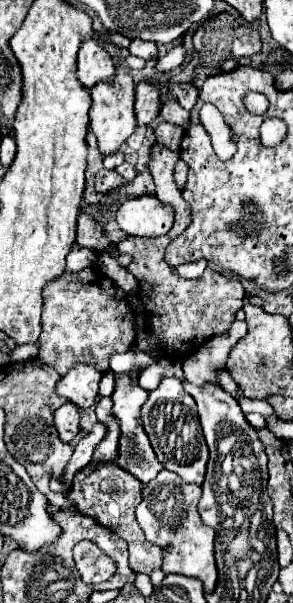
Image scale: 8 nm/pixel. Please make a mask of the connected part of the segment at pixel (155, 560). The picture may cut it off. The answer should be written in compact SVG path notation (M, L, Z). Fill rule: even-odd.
M90 463L74 477L74 487L68 493L68 501L82 515L92 517L96 523L110 525L110 531L114 531L118 537L122 537L128 543L132 571L150 575L152 569L158 569L162 565L162 551L158 545L146 541L134 515L138 503L142 501L142 487L144 485L134 475L120 469L116 463L98 463L98 465Z

